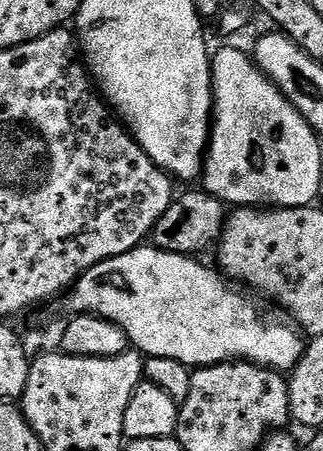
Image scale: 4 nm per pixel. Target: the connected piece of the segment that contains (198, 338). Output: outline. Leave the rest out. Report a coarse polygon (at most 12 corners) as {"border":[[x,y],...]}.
{"border":[[142,245],[87,269],[70,312],[142,356],[282,373],[305,348],[220,270]]}

